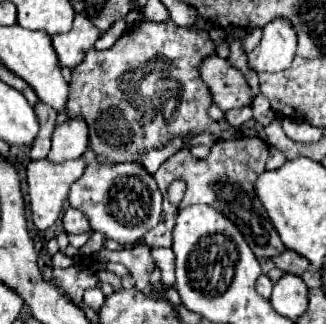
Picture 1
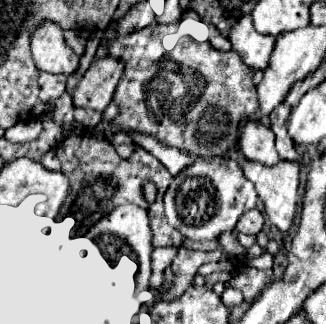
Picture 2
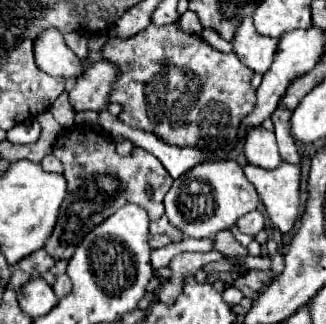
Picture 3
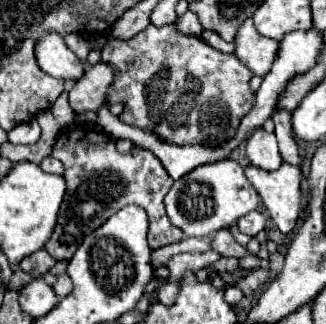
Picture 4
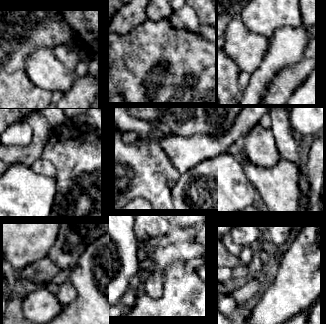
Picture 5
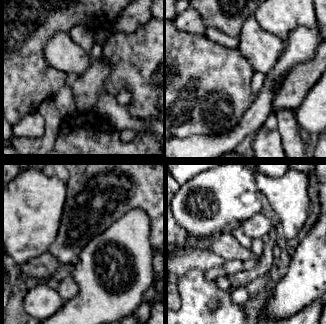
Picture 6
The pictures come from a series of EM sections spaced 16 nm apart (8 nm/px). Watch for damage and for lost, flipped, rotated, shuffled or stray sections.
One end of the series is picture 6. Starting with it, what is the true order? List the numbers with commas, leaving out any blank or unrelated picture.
6, 5, 4, 3, 2, 1

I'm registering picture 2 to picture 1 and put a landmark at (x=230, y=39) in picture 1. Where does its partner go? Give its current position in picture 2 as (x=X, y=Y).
(x=95, y=39)

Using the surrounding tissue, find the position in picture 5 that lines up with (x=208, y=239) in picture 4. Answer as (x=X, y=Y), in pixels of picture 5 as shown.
(x=195, y=231)

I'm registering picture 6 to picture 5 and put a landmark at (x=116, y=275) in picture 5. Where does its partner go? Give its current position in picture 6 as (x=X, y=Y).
(x=132, y=285)

